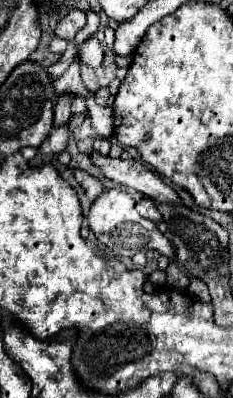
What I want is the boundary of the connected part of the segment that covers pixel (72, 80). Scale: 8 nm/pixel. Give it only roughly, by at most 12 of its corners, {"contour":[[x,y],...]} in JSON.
{"contour":[[79,60],[55,80],[57,96],[65,90],[75,96],[89,94],[79,74]]}

